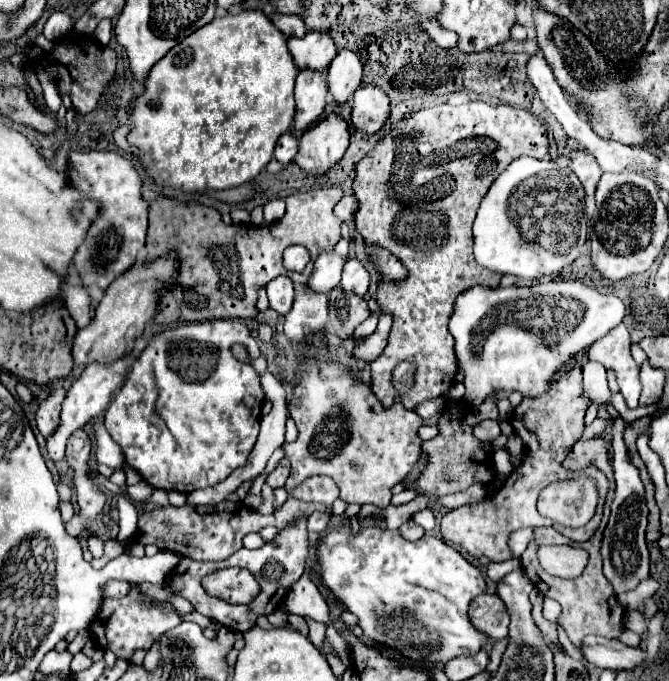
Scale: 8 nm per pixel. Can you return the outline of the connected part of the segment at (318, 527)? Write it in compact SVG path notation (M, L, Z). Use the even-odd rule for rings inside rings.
M314 512L314 514L310 514L310 516L308 516L308 520L306 520L306 530L308 530L308 532L322 532L322 530L326 528L328 520L330 520L330 516L328 516L328 514Z

